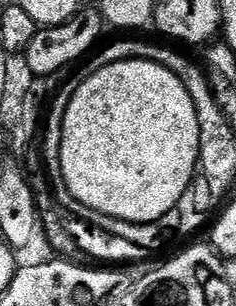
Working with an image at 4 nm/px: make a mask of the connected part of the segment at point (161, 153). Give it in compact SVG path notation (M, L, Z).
M128 58L122 62L114 62L105 68L88 73L88 78L76 85L75 95L69 100L69 108L63 121L63 139L61 140L61 172L69 192L91 211L103 215L104 218L116 218L126 222L152 222L161 220L161 216L172 213L182 200L183 193L190 188L197 174L199 165L199 121L197 108L191 99L191 93L181 84L181 80L169 68L161 63L148 62L145 59Z

